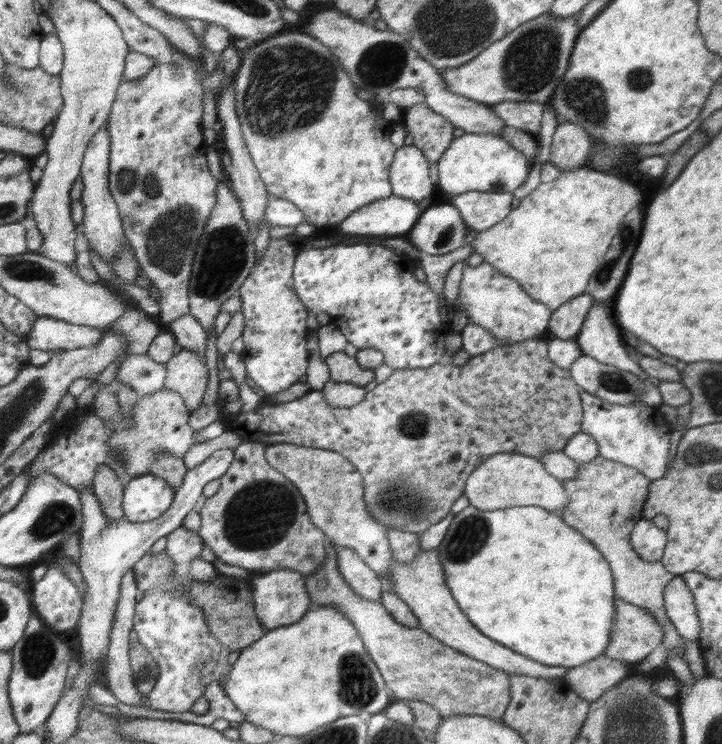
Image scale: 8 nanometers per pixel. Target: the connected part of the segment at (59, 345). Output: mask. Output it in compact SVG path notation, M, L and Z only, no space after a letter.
M39 316L26 340L31 349L51 350L54 353L61 349L96 346L102 341L105 332L106 330L100 328L77 326L53 317Z

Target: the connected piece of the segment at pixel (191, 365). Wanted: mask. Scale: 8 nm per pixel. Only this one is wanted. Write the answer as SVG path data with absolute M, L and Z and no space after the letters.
M182 349L165 364L167 375L166 389L174 390L184 399L184 405L193 411L204 400L208 375L206 358L200 359L191 350Z

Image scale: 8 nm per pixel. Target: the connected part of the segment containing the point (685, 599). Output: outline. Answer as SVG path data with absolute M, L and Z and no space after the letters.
M674 575L664 589L665 614L684 644L692 650L700 638L700 620L696 614L694 597L682 575Z

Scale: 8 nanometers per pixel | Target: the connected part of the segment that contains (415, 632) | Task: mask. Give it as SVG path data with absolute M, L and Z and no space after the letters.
M330 540L325 541L327 554L324 563L312 575L305 577L307 593L312 604L332 606L332 608L340 610L346 619L354 624L354 628L358 630L368 654L375 662L386 686L393 692L395 699L421 700L439 710L444 719L454 715L478 715L501 719L511 699L511 675L453 649L451 646L446 646L419 626L408 628L396 622L395 618L383 608L381 602L366 600L355 593L350 585L344 581L344 577L340 575L335 545Z

